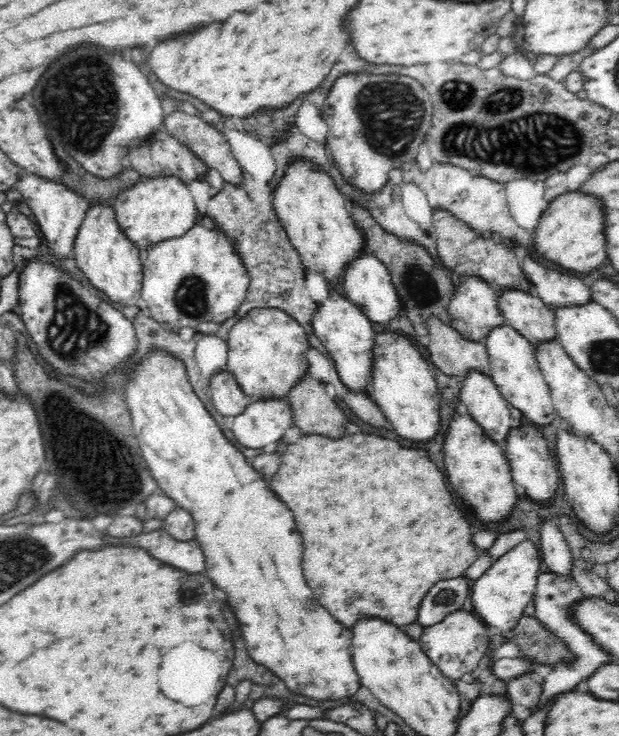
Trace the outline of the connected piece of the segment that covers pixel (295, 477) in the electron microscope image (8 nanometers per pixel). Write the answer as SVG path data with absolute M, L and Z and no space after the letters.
M368 430L344 434L340 437L302 433L297 442L289 444L282 453L282 462L276 474L270 476L270 483L280 498L294 510L296 524L304 536L304 546L306 546L304 572L308 576L308 582L312 584L312 590L316 592L316 598L322 602L322 606L328 608L328 612L332 612L340 622L344 622L348 626L352 626L360 614L374 614L374 616L394 618L392 623L396 623L406 630L408 624L415 622L422 596L432 588L432 584L436 584L438 580L464 577L466 570L483 552L474 542L474 534L478 532L478 528L470 522L464 508L458 502L454 502L456 496L448 486L446 474L432 460L430 452L424 448L416 448L416 446L402 446L394 438L386 438L386 436L368 432Z

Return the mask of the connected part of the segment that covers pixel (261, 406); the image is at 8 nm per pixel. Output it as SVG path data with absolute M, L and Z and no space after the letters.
M286 396L261 397L254 399L230 423L240 447L264 448L284 437L294 420L294 409Z

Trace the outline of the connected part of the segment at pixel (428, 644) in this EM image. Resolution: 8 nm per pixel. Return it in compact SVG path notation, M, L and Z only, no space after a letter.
M462 607L446 614L442 622L423 627L419 641L424 651L442 669L444 675L451 679L458 679L462 674L476 669L480 660L486 656L486 650L490 648L484 620L476 618L474 613Z

